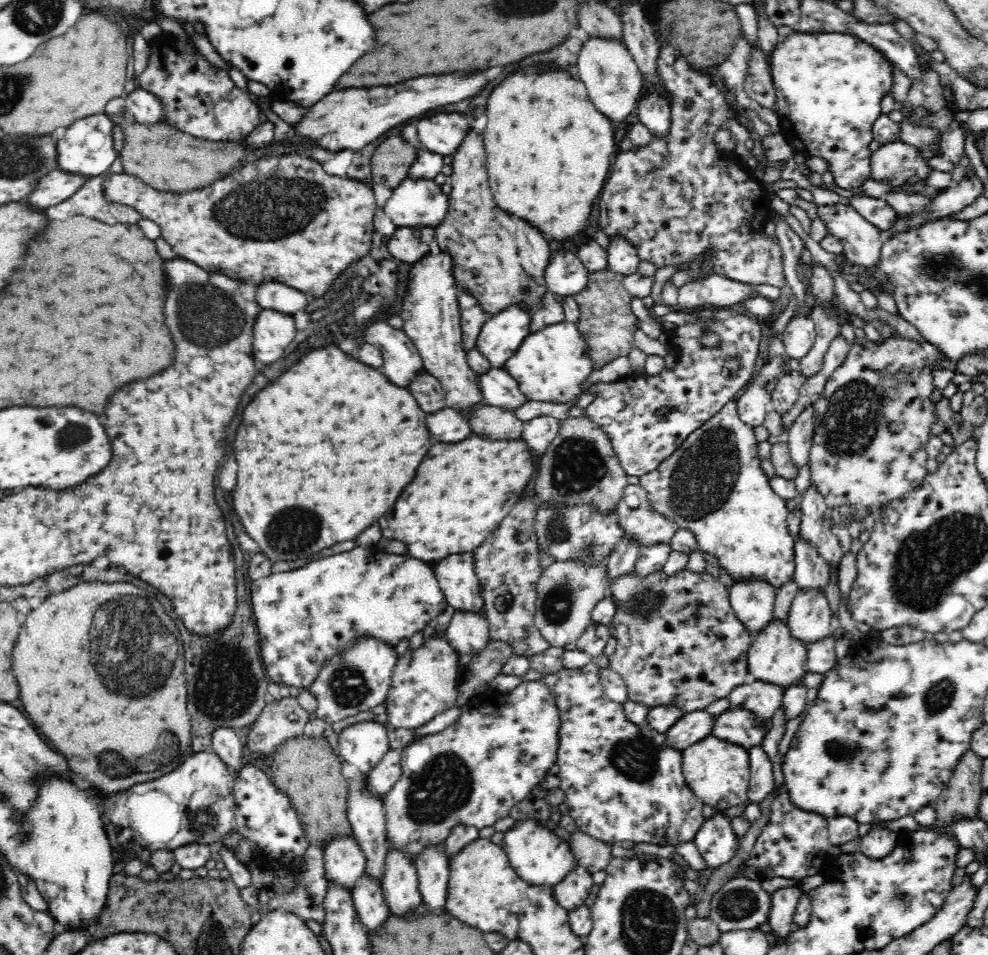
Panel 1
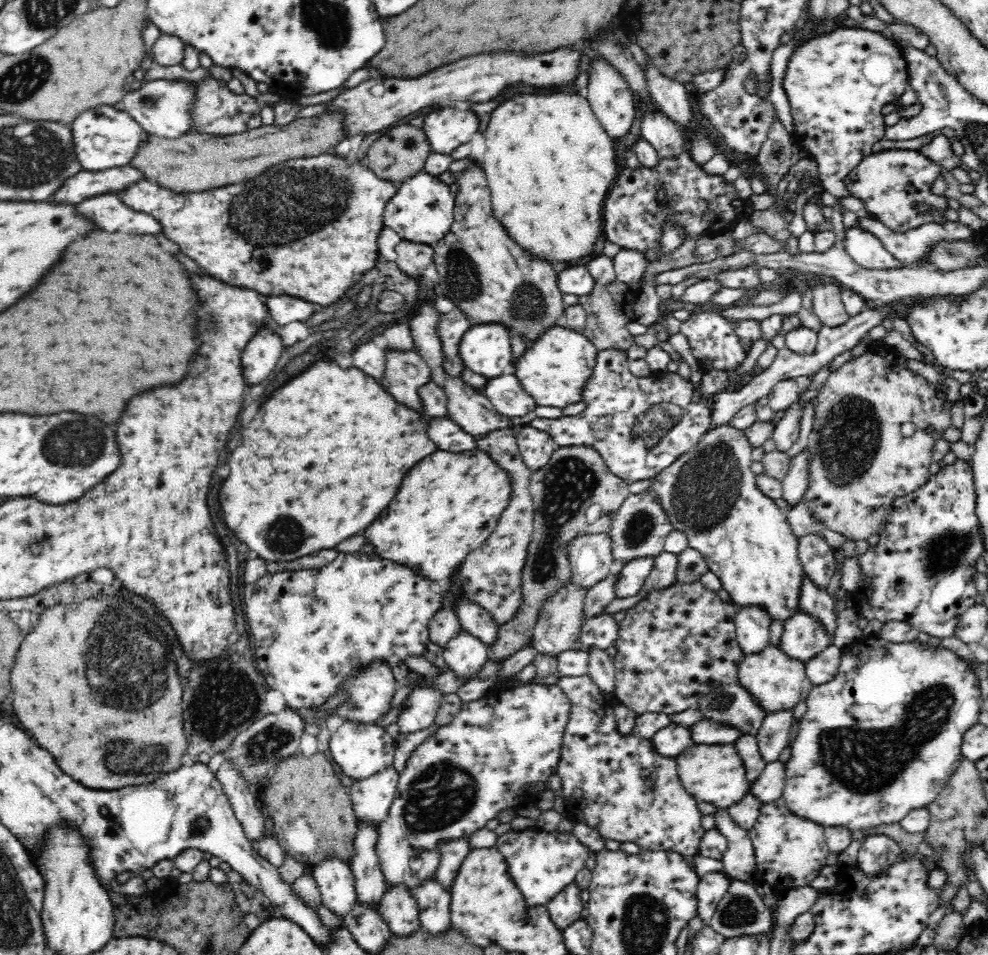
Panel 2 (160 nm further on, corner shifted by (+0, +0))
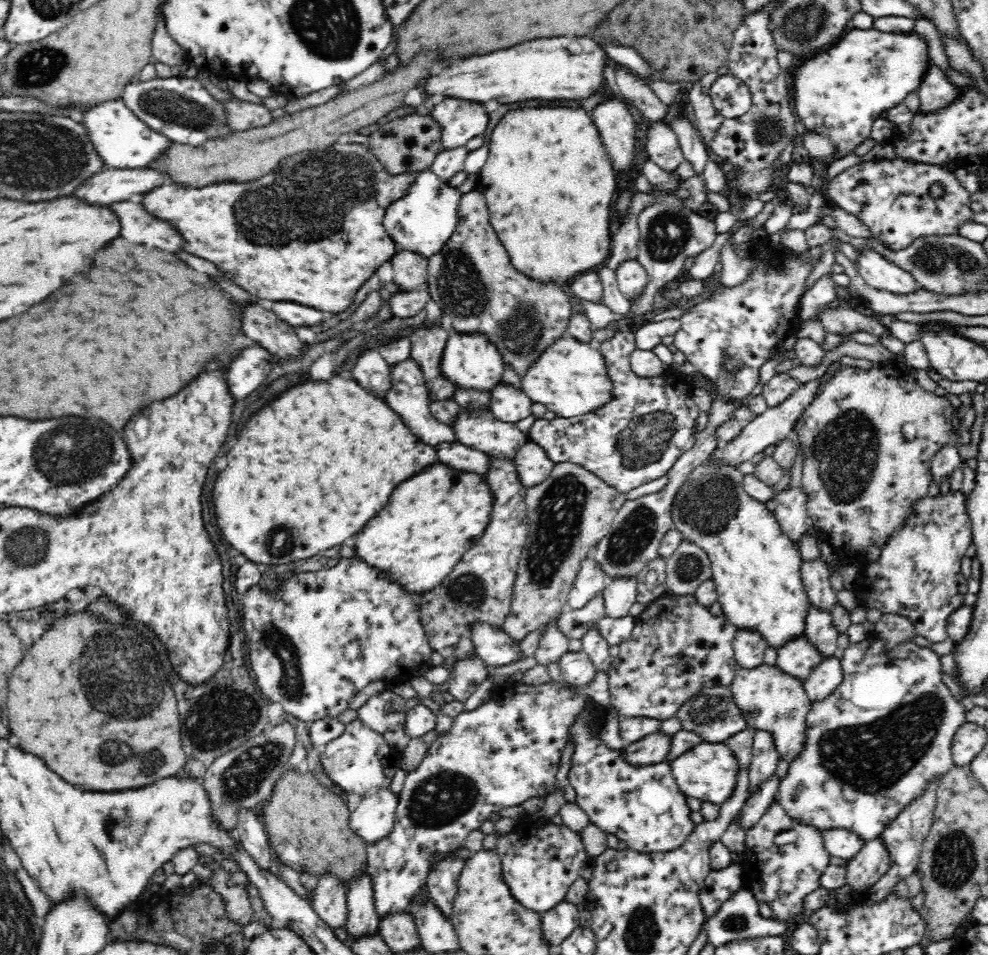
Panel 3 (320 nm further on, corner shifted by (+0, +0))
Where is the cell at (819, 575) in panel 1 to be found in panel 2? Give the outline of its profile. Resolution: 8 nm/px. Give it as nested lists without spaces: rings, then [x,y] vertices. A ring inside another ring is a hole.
[[[804,576],[799,595],[799,610],[814,617],[814,621],[818,619],[832,639],[837,629],[837,612],[828,592],[816,587],[808,577]]]

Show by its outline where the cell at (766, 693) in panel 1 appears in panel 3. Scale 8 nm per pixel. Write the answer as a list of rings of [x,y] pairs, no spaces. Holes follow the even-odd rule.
[[[715,687],[708,690],[700,690],[698,694],[686,700],[682,707],[675,712],[671,719],[678,718],[681,730],[685,732],[696,732],[701,737],[702,743],[725,743],[728,738],[742,730],[747,730],[747,723],[742,718],[742,713],[736,707],[733,695],[729,688]]]

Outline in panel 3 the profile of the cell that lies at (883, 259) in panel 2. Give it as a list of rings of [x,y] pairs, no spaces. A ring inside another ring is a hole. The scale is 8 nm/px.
[[[872,250],[859,254],[857,271],[864,282],[874,289],[896,295],[907,295],[918,290],[917,282],[909,272]]]

